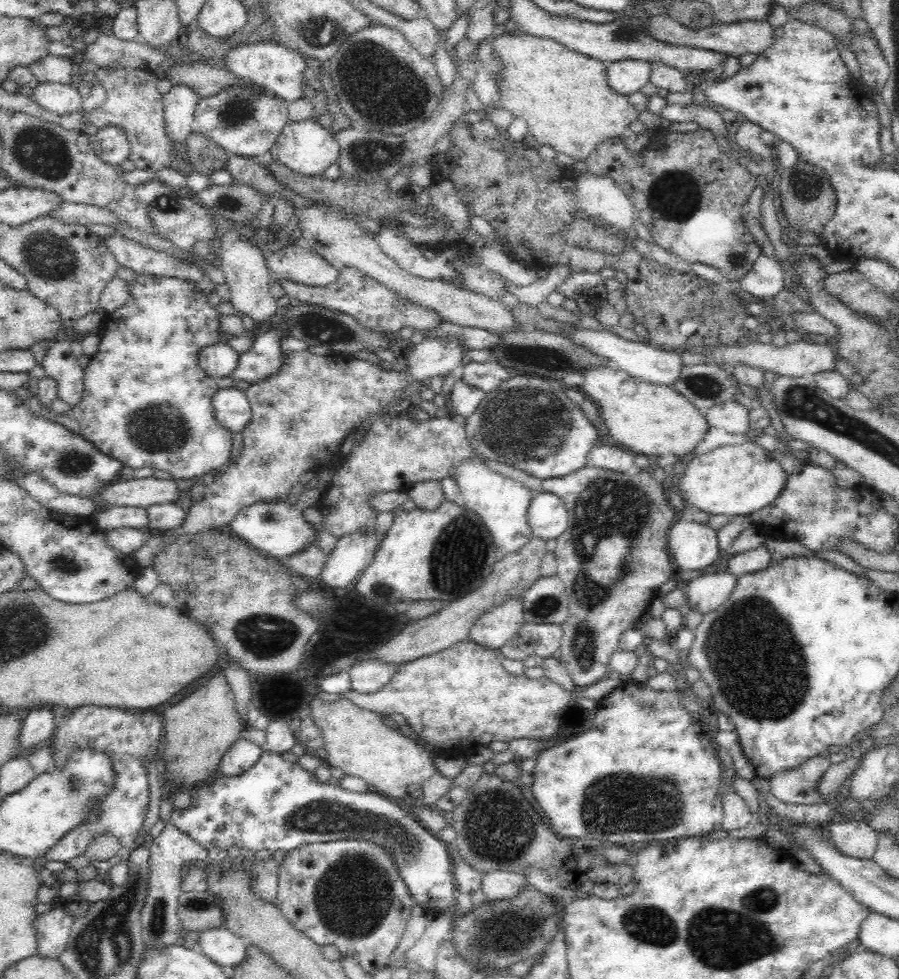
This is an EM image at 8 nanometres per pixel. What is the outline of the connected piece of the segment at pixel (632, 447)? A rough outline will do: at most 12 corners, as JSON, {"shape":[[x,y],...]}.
{"shape":[[611,365],[581,370],[607,441],[688,457],[710,428],[669,386]]}

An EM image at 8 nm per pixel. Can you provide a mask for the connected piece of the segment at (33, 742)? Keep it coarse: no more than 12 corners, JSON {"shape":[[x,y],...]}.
{"shape":[[52,707],[29,709],[17,748],[30,752],[54,732]]}

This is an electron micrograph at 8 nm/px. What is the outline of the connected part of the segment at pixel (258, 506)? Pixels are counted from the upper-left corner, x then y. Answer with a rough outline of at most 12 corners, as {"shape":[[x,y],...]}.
{"shape":[[285,500],[252,504],[226,528],[281,561],[314,542]]}

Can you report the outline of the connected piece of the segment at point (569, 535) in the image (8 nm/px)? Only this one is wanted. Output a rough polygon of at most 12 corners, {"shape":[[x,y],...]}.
{"shape":[[645,470],[543,479],[575,686],[672,579],[676,508]]}

